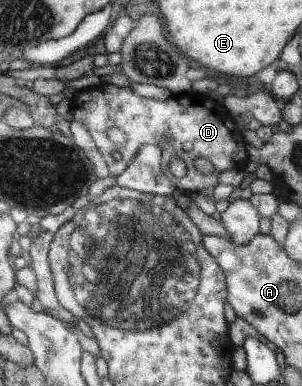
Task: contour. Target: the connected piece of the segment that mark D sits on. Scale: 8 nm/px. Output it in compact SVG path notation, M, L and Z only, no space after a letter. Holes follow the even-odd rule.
M101 84L77 90L72 97L74 120L83 124L97 145L99 153L109 168L109 175L116 177L123 174L131 161L138 155L142 145L154 144L161 148L161 169L169 176L176 186L182 190L199 192L202 189L216 186L218 174L228 169L244 169L250 157L246 155L245 140L239 133L235 121L222 113L220 109L206 109L198 105L182 105L174 96L167 101L146 99L132 92L130 88L116 87L112 84ZM108 129L120 129L126 133L126 142L116 144L108 137ZM172 159L184 161L188 172L182 179L178 179L169 172ZM196 159L208 159L215 168L214 175L202 175L194 169Z

